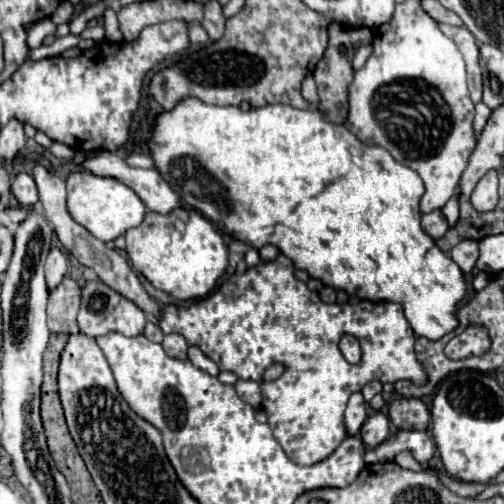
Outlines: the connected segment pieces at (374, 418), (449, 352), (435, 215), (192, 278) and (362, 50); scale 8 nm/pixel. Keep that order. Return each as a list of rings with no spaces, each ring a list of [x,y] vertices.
[[[372,412],[372,416],[368,416],[360,428],[360,438],[368,448],[382,444],[388,438],[388,434],[390,434],[390,420],[382,412]]]
[[[468,326],[462,334],[454,336],[444,352],[448,358],[468,358],[468,356],[480,356],[484,352],[488,352],[488,348],[492,346],[492,340],[488,336],[488,328],[484,326]]]
[[[434,210],[430,214],[422,216],[422,228],[430,238],[442,238],[448,230],[448,220],[444,218],[444,214],[440,210]]]
[[[182,208],[174,210],[172,214],[158,214],[158,212],[148,212],[146,218],[142,220],[140,226],[130,228],[126,232],[126,254],[132,264],[132,268],[142,274],[154,288],[164,290],[176,300],[192,300],[192,298],[202,298],[210,294],[218,282],[218,278],[226,272],[228,266],[228,248],[214,228],[210,220],[206,220],[200,212],[192,208]]]
[[[370,44],[368,46],[360,46],[356,50],[356,54],[354,54],[354,70],[360,70],[364,66],[364,62],[368,60],[370,54],[372,54],[372,46]]]

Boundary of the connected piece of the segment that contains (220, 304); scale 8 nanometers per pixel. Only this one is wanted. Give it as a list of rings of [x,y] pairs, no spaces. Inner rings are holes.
[[[280,254],[272,262],[260,262],[258,266],[248,268],[242,276],[234,274],[202,302],[194,302],[188,308],[166,306],[160,328],[164,334],[178,332],[188,340],[188,344],[198,344],[200,350],[210,360],[214,360],[220,370],[230,370],[238,378],[260,382],[264,396],[262,408],[268,414],[268,426],[272,428],[274,438],[280,442],[286,456],[300,466],[312,466],[316,462],[322,462],[340,446],[340,442],[346,438],[346,402],[350,394],[362,390],[362,386],[370,380],[410,380],[414,384],[426,384],[426,372],[414,356],[416,336],[400,304],[370,300],[360,300],[358,304],[326,304],[320,300],[318,294],[312,294],[308,286],[294,276],[294,264],[284,254]],[[342,334],[352,334],[356,340],[360,340],[360,364],[350,364],[342,356],[338,348]],[[274,362],[284,364],[286,370],[278,380],[266,384],[262,380],[262,374]]]

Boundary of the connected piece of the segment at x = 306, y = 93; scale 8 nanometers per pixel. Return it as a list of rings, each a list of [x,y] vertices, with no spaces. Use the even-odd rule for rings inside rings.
[[[306,76],[306,78],[304,78],[302,96],[310,102],[310,106],[318,106],[318,94],[316,94],[316,84],[314,84],[312,76]]]

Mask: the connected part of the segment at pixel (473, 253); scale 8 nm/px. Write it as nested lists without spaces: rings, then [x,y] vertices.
[[[464,240],[464,242],[456,244],[450,250],[450,258],[458,264],[458,268],[464,274],[470,274],[472,268],[476,266],[476,260],[478,260],[478,242],[476,240]]]

